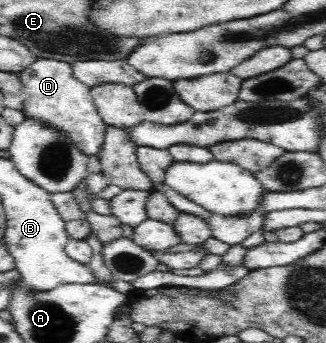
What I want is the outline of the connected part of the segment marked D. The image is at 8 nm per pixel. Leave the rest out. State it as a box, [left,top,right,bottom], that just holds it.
[18,58,107,155]

